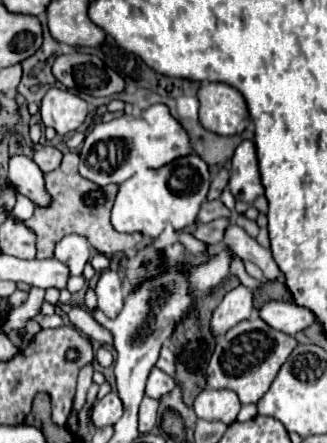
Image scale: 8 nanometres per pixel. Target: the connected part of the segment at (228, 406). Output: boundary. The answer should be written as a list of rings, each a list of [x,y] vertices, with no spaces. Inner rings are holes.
[[[204,388],[194,400],[194,412],[204,420],[220,420],[224,424],[232,424],[240,412],[238,394],[232,390],[210,390]]]

